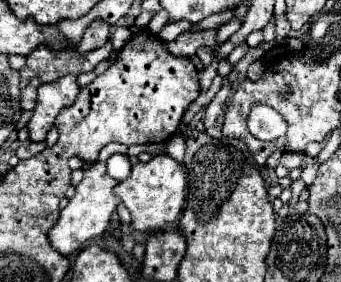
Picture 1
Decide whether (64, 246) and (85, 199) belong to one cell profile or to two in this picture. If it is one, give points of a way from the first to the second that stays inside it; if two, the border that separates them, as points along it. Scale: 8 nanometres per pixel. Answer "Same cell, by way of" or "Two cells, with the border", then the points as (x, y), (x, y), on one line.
Same cell, by way of (64, 222)

